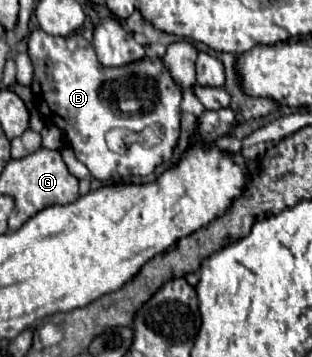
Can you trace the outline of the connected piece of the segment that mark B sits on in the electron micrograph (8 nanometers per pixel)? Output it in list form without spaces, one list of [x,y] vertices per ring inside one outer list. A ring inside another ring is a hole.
[[[42,29],[28,35],[28,55],[34,63],[32,93],[38,101],[40,113],[46,123],[54,123],[64,131],[68,145],[96,179],[110,181],[150,175],[156,165],[172,157],[180,135],[182,89],[172,79],[162,59],[152,59],[146,55],[122,67],[104,67],[98,61],[94,47],[82,37],[82,33],[52,37]],[[116,127],[126,127],[134,133],[152,127],[160,141],[154,147],[132,143],[126,155],[112,153],[106,147],[104,135]]]

